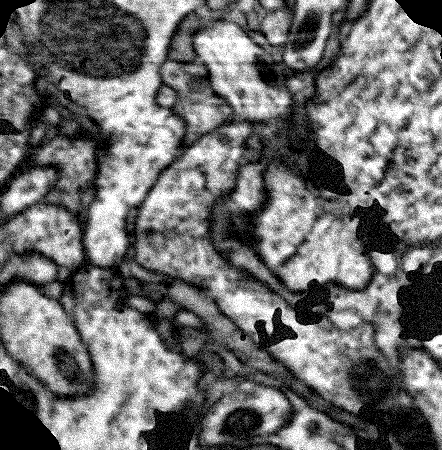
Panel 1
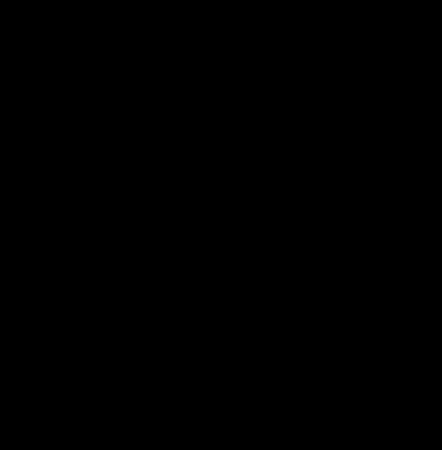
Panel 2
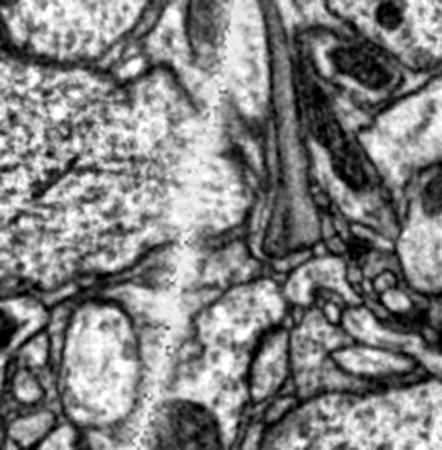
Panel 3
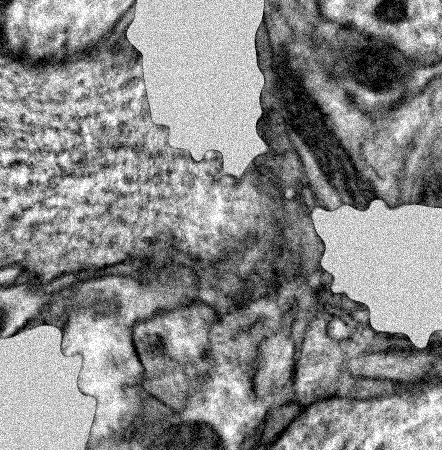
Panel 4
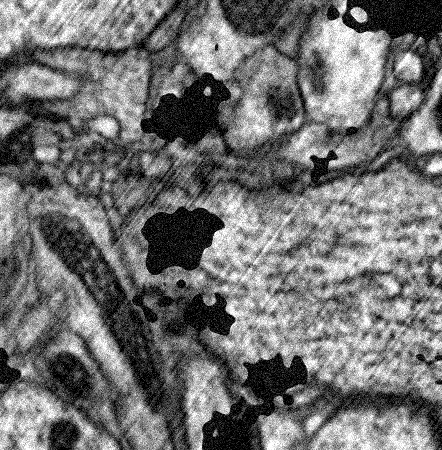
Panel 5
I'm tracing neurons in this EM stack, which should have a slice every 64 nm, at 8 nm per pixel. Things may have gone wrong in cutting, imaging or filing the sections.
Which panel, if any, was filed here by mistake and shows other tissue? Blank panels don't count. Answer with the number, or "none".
none

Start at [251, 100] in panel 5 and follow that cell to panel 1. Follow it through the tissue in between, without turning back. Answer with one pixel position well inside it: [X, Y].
[205, 111]

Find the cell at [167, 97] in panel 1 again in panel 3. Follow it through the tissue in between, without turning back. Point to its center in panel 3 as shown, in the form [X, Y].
[189, 351]

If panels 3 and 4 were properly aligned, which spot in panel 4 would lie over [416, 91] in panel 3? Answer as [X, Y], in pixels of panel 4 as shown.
[419, 91]

